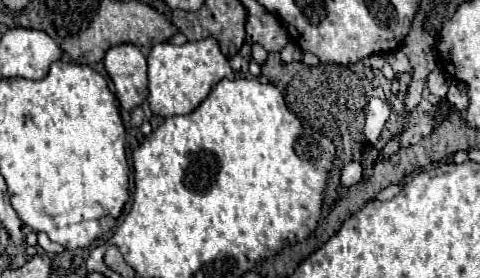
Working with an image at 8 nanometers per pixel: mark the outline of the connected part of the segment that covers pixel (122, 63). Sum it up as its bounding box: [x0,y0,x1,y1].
[105,44,147,110]

